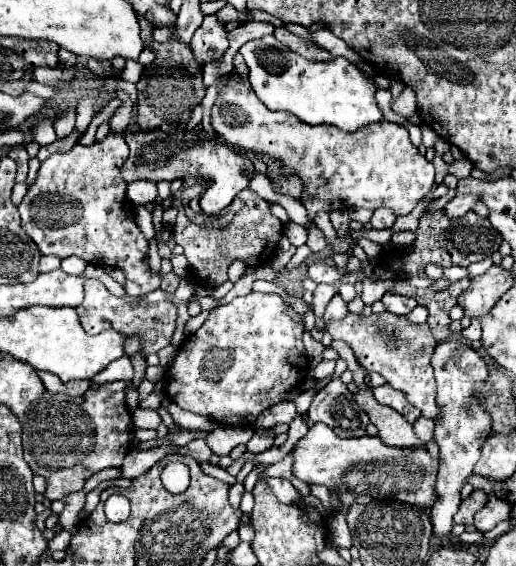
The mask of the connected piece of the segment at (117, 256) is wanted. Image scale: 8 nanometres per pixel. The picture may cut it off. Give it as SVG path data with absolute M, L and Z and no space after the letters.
M109 133L107 141L103 139L91 147L83 147L77 143L67 153L51 155L47 161L43 161L43 167L39 167L35 183L29 187L27 195L19 203L19 213L21 213L23 229L37 243L43 255L57 255L61 259L77 255L95 267L119 267L125 271L124 289L127 295L141 297L149 291L155 291L161 283L159 283L159 275L153 275L149 267L143 263L149 243L135 223L135 207L127 201L125 197L127 185L119 177L119 169L127 159L127 153L129 147L123 136Z

